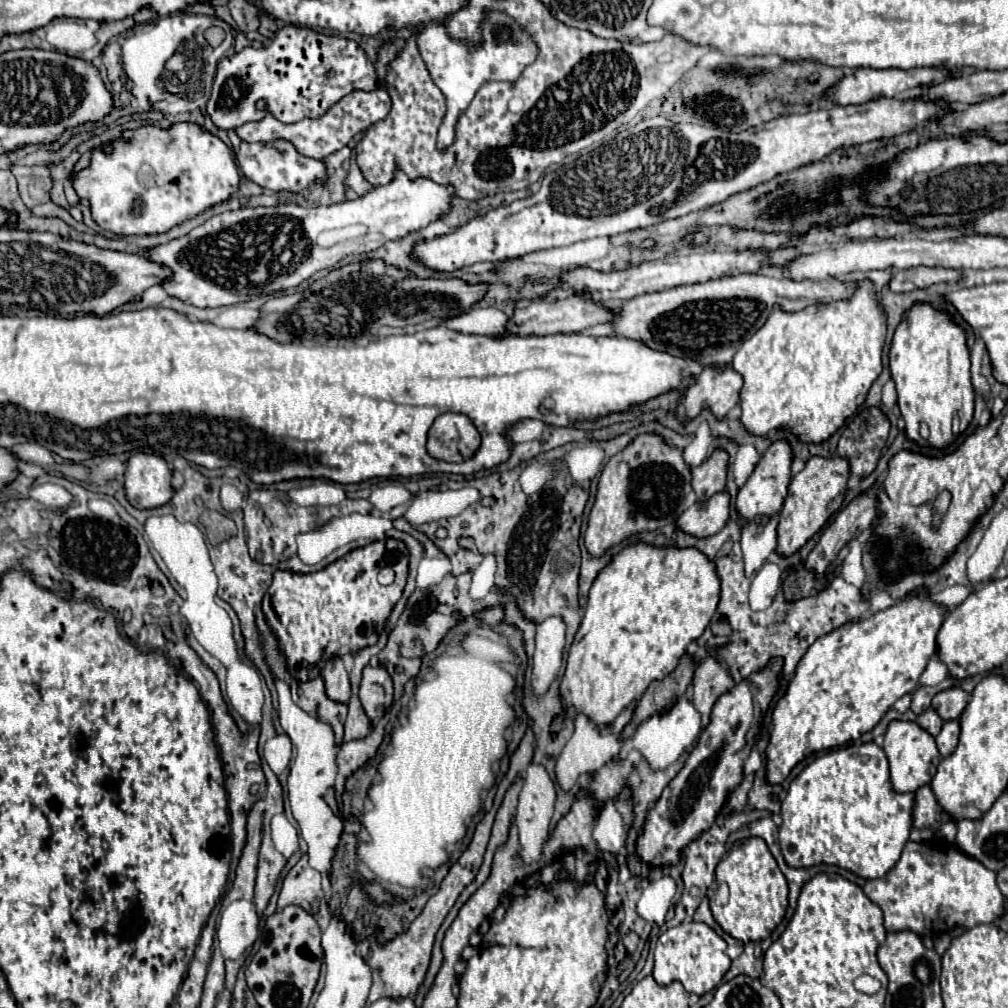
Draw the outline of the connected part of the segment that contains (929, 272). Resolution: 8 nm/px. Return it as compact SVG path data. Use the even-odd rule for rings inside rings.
M912 267L894 271L890 277L890 291L894 293L908 293L914 289L926 289L930 285L948 283L954 285L962 279L962 271L958 269L944 269L944 267Z

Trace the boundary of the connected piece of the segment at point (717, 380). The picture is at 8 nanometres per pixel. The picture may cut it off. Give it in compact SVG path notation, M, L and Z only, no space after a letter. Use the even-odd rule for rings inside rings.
M732 367L722 373L704 369L698 381L684 393L684 421L696 419L704 409L710 409L718 421L724 419L738 403L740 387L742 377Z

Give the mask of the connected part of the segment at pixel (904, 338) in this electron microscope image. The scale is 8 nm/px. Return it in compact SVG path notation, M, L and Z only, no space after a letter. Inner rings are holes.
M926 303L914 305L904 323L898 325L890 347L890 375L898 391L898 407L906 423L906 437L920 447L946 449L952 439L952 423L958 419L964 433L972 421L974 389L970 383L970 351L962 327L954 325L950 317ZM926 423L930 439L920 439L920 425Z

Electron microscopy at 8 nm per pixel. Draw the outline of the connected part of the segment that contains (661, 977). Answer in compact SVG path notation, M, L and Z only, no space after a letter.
M684 921L678 927L668 929L656 943L654 959L656 959L654 979L658 985L670 985L672 981L680 981L688 993L696 993L696 995L704 995L714 987L718 987L722 977L730 969L730 957L726 955L726 941L720 935L716 935L716 931L712 931L706 923L696 923L696 921Z

